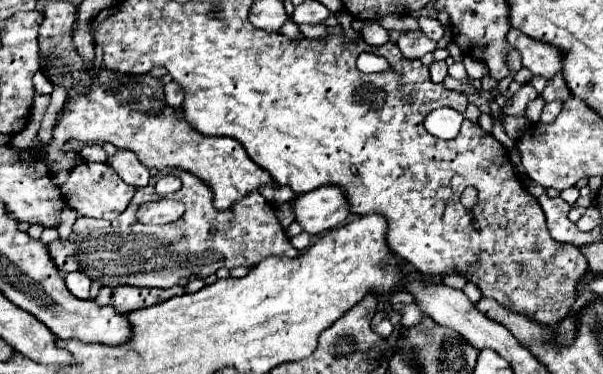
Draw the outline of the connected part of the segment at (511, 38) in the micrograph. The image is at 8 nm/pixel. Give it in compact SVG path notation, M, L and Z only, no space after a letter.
M509 29L507 41L511 43L511 47L515 47L521 53L523 67L527 67L533 75L553 79L555 73L561 71L565 55L555 45L531 39L517 29Z

